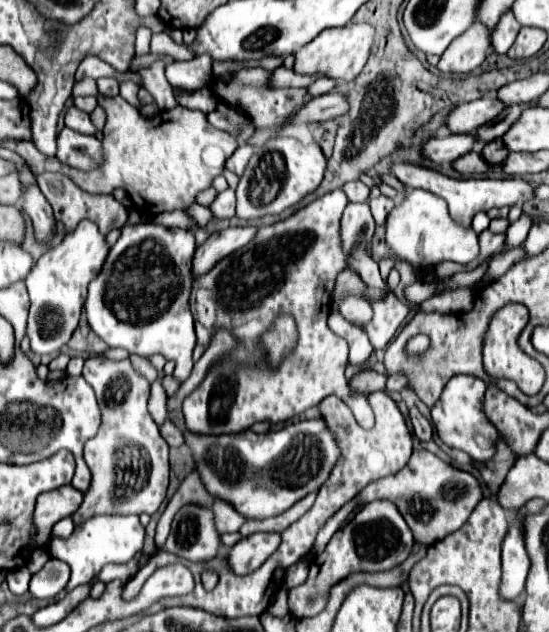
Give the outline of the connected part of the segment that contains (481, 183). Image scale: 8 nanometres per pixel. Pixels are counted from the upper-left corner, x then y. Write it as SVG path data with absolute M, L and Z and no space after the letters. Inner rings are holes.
M397 160L391 164L391 172L409 188L423 188L429 190L437 196L441 196L447 206L449 206L449 214L451 218L461 224L461 226L471 226L471 220L477 212L487 212L491 208L501 208L501 206L513 206L521 200L521 196L525 192L531 192L531 184L527 184L521 178L503 178L503 180L495 180L495 178L451 178L445 176L433 168L425 168L413 162L405 162L405 160Z

